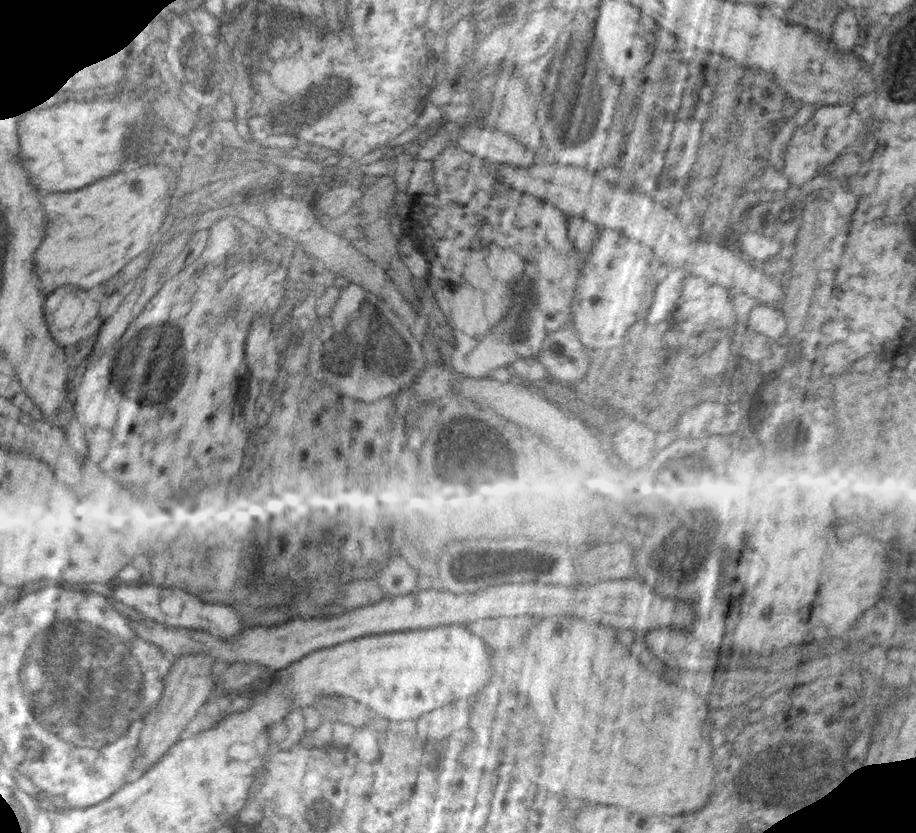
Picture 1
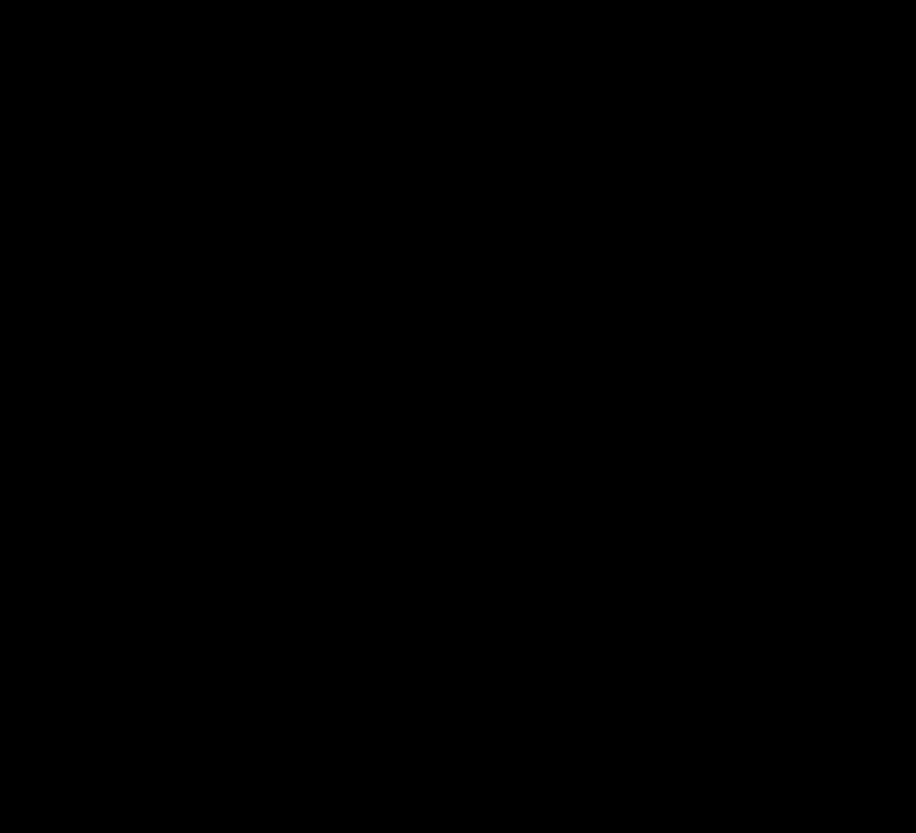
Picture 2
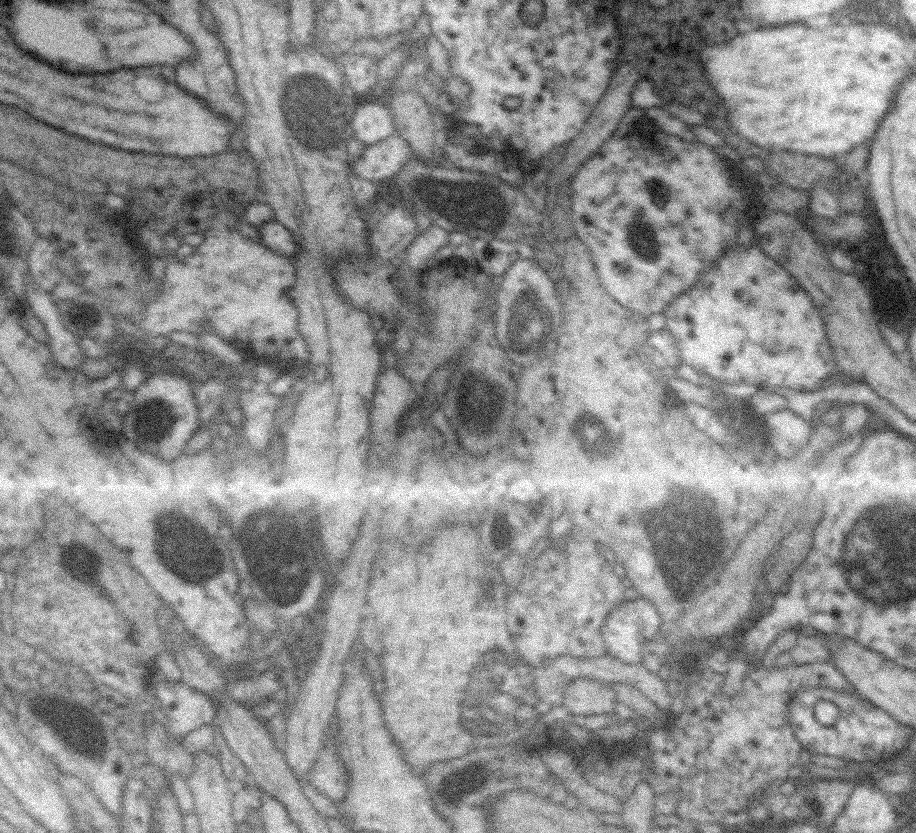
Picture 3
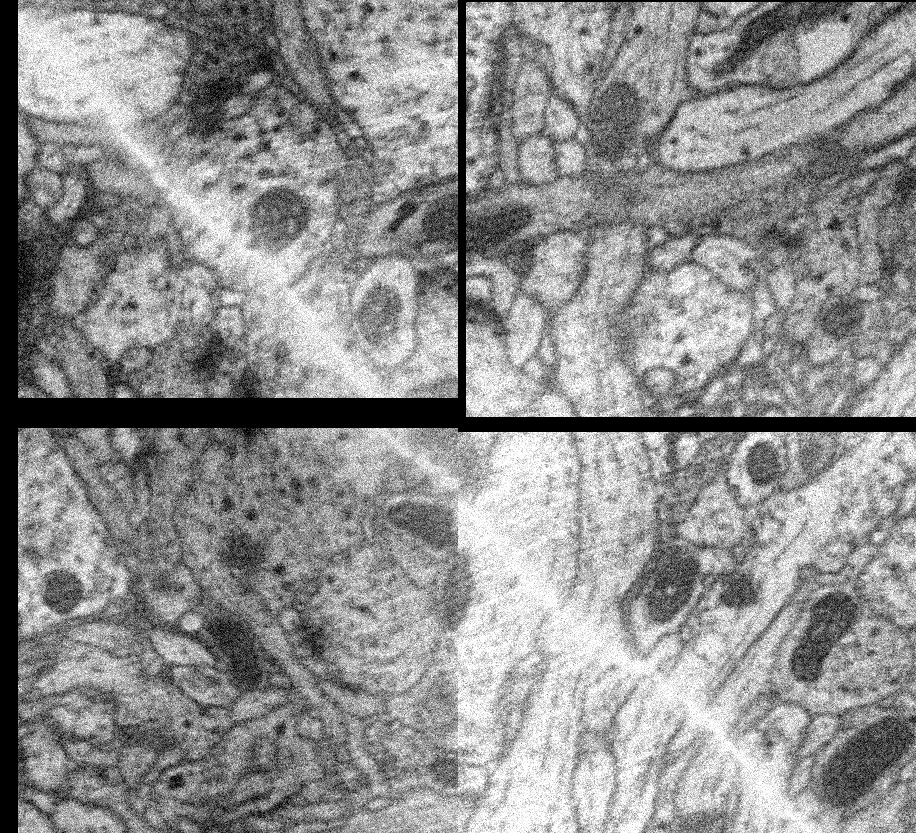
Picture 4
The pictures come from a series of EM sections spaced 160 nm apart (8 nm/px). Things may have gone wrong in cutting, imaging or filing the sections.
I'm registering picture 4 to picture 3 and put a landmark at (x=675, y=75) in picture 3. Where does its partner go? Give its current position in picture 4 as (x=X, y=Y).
(x=248, y=56)

